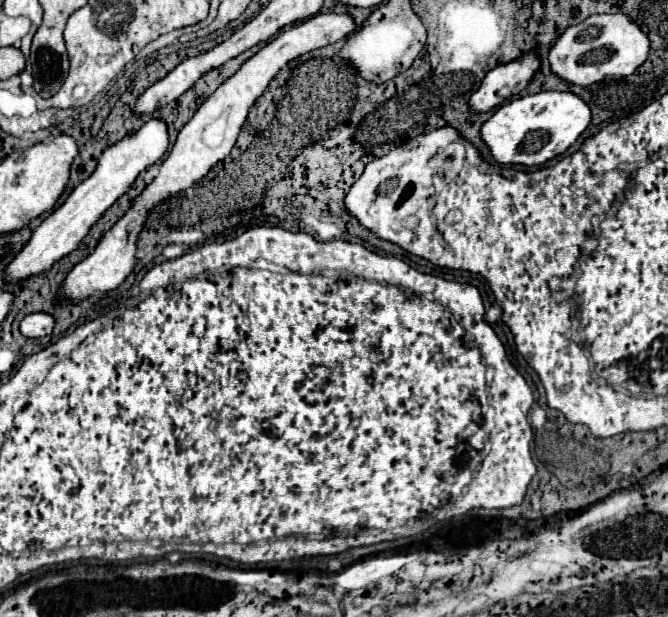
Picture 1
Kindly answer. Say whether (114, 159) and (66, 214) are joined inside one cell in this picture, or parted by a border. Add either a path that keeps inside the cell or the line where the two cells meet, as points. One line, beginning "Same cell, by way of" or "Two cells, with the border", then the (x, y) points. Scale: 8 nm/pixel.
Same cell, by way of (100, 186)

